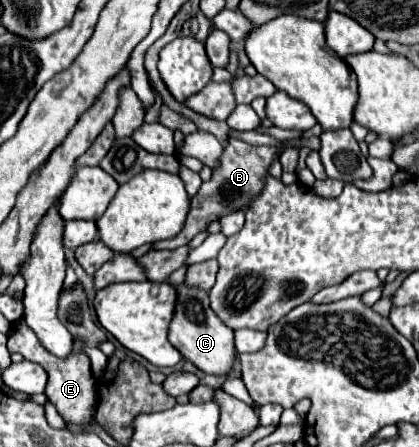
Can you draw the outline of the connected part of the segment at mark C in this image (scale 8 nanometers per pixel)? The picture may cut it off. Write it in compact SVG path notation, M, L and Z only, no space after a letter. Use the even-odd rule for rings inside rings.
M179 284L177 294L179 300L175 308L175 318L169 326L169 342L183 354L185 360L193 362L201 372L213 376L227 376L237 360L233 330L229 330L211 310L205 290Z

